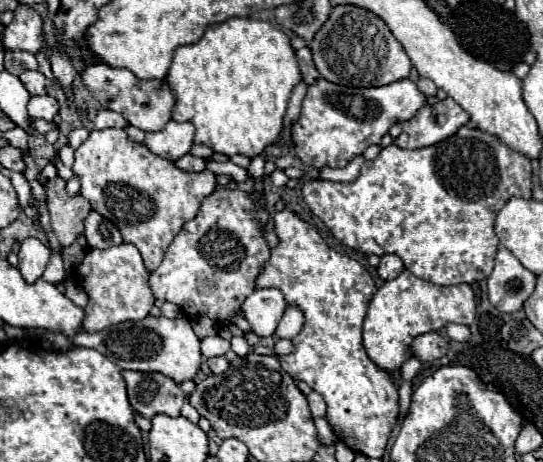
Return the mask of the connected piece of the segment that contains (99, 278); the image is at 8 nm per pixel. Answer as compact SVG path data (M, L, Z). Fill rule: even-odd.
M122 243L104 251L90 249L76 269L76 281L88 295L88 305L84 307L86 331L102 331L128 319L144 319L154 307L154 295L148 287L148 271L134 245Z

